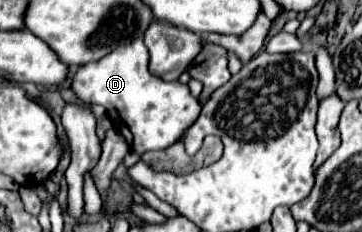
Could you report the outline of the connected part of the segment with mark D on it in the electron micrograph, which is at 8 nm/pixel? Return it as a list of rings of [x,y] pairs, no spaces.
[[[135,39],[131,45],[117,47],[111,55],[79,67],[71,85],[79,99],[103,105],[107,115],[119,115],[119,130],[137,155],[171,147],[199,117],[199,101],[189,93],[189,87],[151,75],[147,61],[149,53],[143,39]]]

